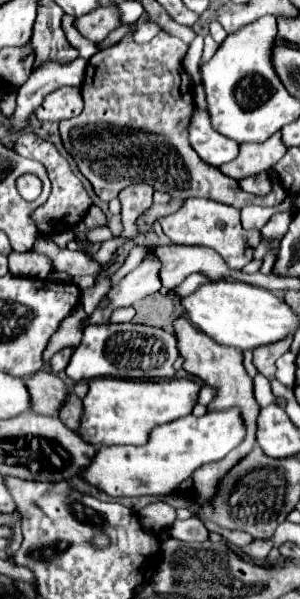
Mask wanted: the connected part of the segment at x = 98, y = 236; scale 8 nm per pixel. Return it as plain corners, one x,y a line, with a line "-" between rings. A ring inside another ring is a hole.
98,227
91,230
85,240
91,242
92,245
102,243
106,240
113,238
112,232
108,227

